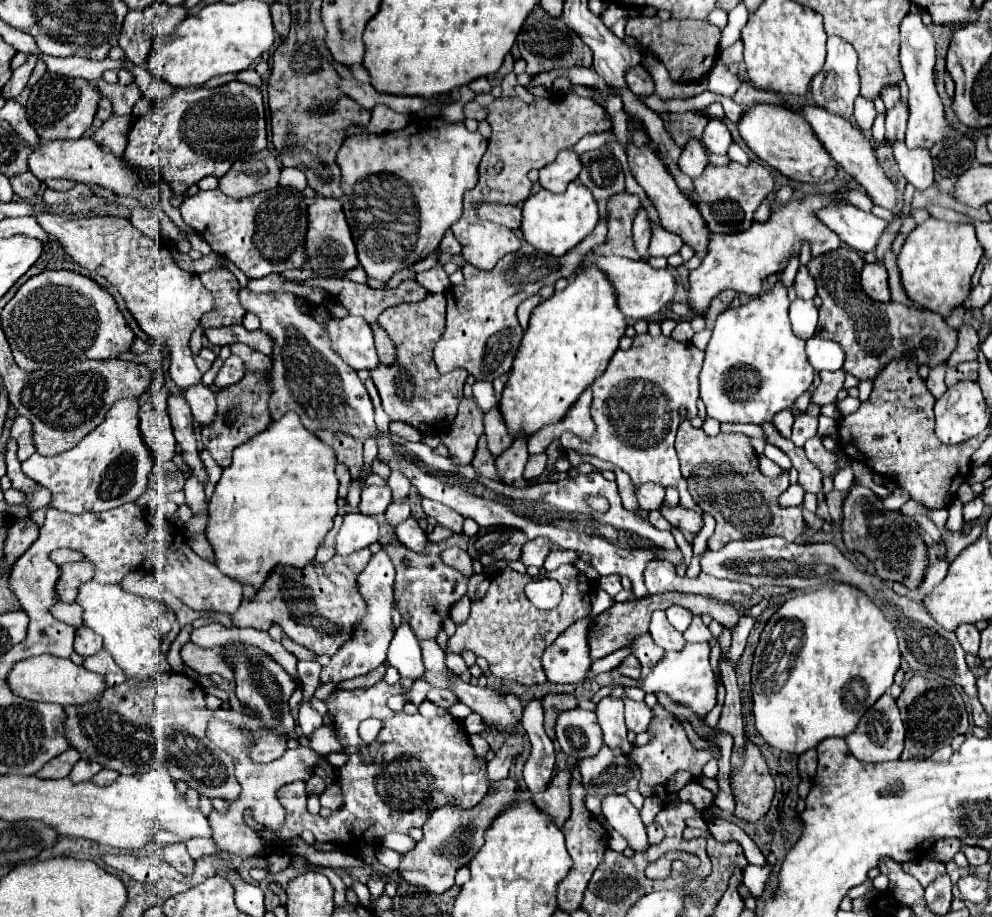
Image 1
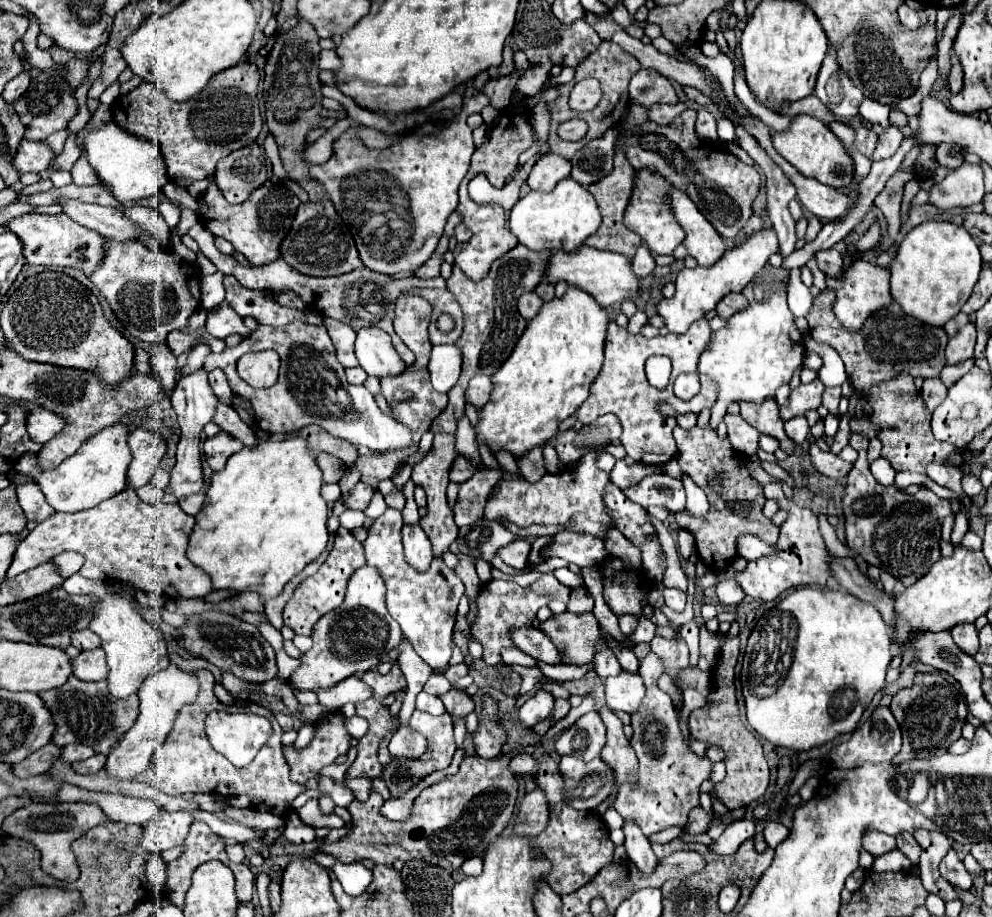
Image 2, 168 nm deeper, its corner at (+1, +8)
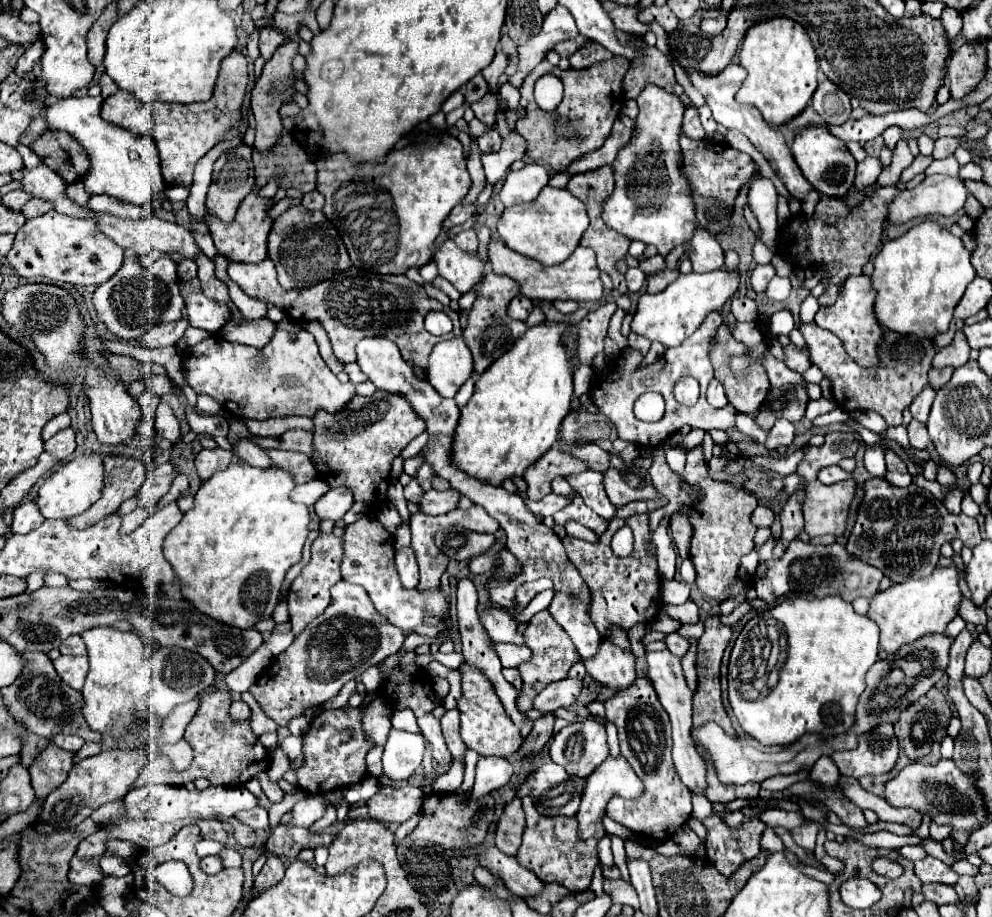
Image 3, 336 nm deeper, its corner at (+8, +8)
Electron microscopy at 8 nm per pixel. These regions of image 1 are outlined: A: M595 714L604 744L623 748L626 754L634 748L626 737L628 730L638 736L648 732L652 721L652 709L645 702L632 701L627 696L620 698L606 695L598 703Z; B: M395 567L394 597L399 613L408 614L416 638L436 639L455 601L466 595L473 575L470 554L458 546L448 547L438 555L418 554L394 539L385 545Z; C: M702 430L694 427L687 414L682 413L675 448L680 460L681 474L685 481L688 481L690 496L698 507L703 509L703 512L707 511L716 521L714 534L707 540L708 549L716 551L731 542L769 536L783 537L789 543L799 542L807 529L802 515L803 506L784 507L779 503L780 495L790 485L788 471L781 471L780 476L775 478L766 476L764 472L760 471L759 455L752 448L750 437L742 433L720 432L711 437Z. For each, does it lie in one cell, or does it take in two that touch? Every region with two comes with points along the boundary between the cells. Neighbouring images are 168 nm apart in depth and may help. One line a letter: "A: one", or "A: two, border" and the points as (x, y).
A: two, border (623, 698), (624, 722), (628, 729)
B: two, border (438, 556), (447, 564), (459, 569), (469, 578)
C: one

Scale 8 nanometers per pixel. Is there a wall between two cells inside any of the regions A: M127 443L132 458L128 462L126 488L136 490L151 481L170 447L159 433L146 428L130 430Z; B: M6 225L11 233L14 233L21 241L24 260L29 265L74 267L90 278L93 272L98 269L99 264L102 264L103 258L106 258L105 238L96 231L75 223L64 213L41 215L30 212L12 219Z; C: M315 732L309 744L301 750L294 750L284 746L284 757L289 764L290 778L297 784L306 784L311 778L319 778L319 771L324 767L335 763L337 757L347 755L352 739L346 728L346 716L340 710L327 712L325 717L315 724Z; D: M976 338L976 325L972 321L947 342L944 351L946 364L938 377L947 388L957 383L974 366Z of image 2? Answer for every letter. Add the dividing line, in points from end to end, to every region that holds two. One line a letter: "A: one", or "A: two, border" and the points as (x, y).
A: one
B: one
C: one
D: two, border (973, 358), (971, 357), (954, 364), (946, 364)

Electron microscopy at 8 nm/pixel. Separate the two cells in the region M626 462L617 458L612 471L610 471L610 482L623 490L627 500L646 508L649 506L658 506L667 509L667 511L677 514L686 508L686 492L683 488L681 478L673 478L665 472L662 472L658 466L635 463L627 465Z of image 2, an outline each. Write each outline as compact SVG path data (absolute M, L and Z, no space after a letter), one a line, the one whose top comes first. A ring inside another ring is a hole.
M617 458L612 471L608 473L610 482L613 482L622 490L639 483L639 480L643 477L660 471L658 466L645 465L643 462L635 463L634 465L627 465L625 463L622 459Z
M660 470L623 489L623 493L627 500L643 508L658 506L677 514L686 508L686 492L681 480Z

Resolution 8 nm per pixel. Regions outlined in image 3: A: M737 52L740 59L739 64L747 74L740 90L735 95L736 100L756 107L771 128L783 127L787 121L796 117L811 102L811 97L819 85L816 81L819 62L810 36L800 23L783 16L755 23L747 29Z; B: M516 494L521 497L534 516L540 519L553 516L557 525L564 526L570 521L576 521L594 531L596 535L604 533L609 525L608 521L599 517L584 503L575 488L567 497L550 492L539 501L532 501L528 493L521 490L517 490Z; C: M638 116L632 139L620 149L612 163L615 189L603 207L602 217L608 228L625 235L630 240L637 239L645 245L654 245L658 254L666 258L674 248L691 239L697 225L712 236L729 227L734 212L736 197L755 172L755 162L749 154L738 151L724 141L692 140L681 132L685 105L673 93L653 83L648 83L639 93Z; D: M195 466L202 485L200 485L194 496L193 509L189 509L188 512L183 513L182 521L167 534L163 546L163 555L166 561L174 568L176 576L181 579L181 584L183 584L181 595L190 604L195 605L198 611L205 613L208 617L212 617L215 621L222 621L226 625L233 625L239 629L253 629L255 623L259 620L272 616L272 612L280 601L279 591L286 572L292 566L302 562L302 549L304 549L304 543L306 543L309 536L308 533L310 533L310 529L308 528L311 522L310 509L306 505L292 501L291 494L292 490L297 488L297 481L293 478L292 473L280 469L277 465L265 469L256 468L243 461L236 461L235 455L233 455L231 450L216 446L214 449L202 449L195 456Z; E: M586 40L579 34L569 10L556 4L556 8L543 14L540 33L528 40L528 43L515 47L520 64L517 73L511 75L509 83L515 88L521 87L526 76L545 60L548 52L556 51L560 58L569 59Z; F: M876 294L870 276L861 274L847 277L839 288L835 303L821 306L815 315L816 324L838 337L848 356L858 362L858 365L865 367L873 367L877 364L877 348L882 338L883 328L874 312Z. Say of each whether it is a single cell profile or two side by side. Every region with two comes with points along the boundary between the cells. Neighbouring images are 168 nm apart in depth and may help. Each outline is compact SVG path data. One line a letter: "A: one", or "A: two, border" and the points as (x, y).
A: one
B: two, border (578, 496), (576, 495), (553, 516)
C: two, border (681, 132), (678, 138), (680, 171), (691, 191), (694, 214), (698, 224)
D: two, border (235, 461), (225, 468), (214, 472), (202, 482)
E: two, border (579, 34), (572, 38), (561, 40), (552, 49)
F: one

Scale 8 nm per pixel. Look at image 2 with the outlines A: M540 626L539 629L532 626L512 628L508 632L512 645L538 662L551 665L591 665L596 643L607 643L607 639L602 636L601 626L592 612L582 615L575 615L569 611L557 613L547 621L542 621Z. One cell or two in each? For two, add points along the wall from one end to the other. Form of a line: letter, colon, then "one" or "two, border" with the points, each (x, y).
A: two, border (539, 629), (561, 653), (561, 663)

